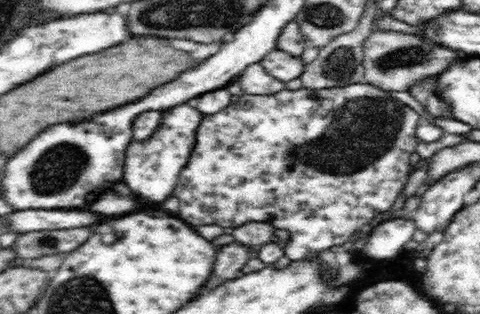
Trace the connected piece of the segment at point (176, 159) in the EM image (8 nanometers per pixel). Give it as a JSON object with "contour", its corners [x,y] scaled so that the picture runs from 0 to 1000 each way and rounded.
{"contour":[[[379,331],[338,363],[338,395],[317,427],[317,439],[308,439],[304,452],[271,452],[263,478],[258,580],[271,592],[279,624],[308,643],[338,643],[358,624],[375,541],[388,529],[408,452],[408,401],[417,401],[417,382],[421,363],[408,344]]]}

